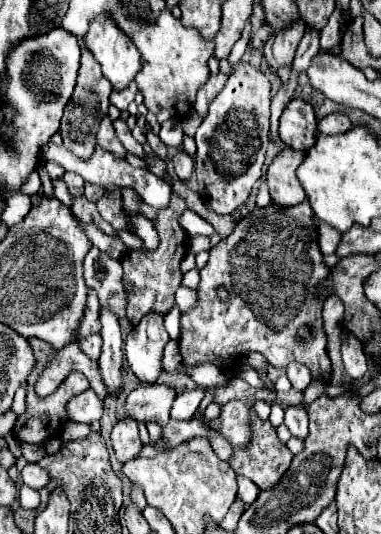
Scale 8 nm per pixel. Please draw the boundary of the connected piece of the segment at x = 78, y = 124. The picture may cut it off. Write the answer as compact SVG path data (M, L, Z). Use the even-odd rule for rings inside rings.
M82 42L82 64L80 64L80 72L78 72L78 82L76 82L72 100L68 102L64 116L62 116L62 124L60 124L60 134L62 134L64 146L82 160L88 160L92 156L92 152L96 150L96 128L100 126L100 120L108 112L110 92L112 92L112 84L108 84L108 80L104 80L104 76L100 76L100 64L96 64L96 60L92 60L92 54L88 52L88 48L84 48L84 42Z

